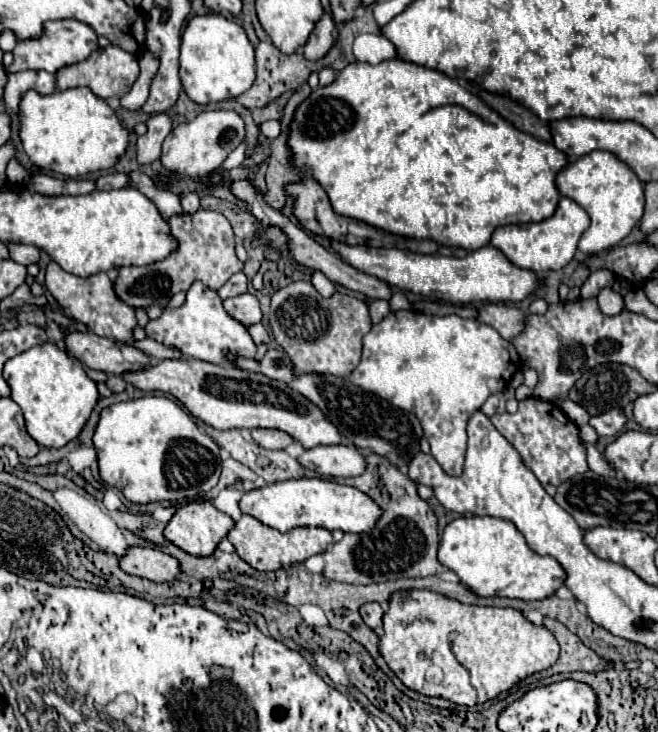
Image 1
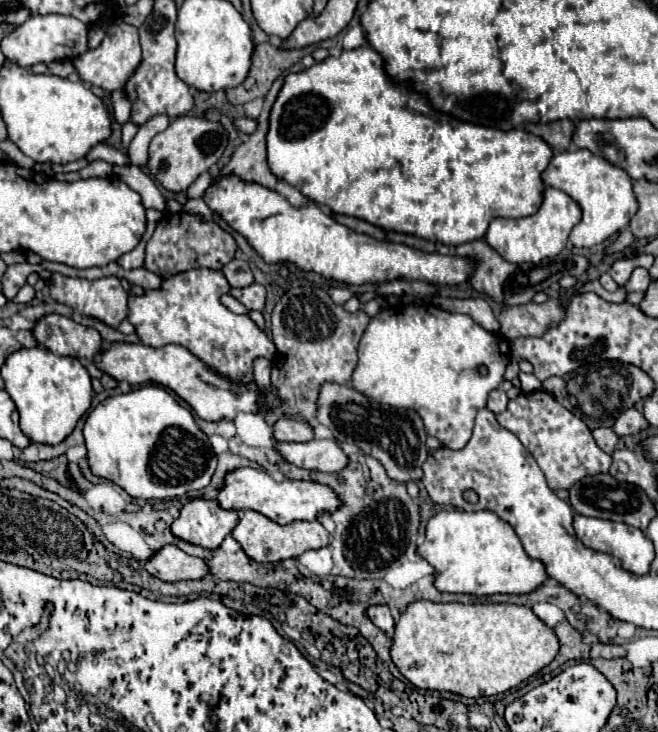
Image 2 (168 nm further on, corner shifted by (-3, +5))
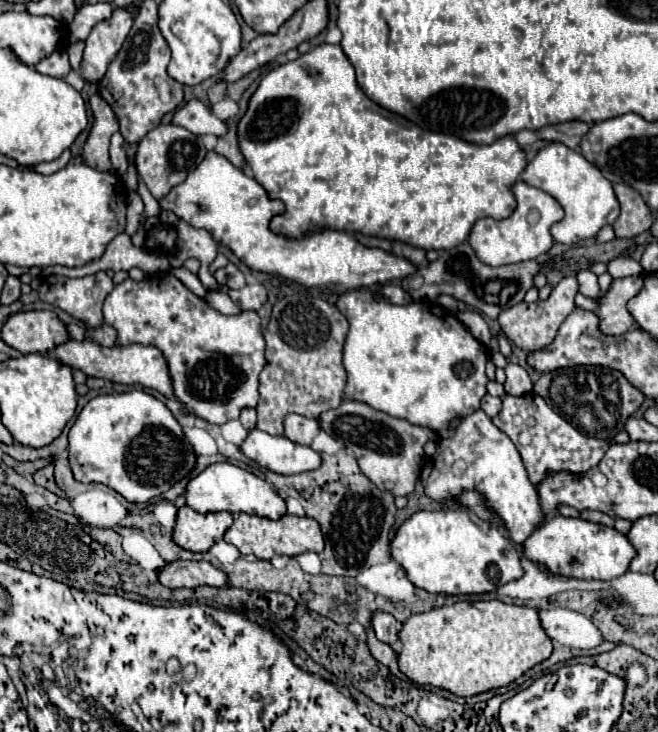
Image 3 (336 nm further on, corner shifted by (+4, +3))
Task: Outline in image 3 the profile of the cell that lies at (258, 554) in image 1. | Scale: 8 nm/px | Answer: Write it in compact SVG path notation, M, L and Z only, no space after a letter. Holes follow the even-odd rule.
M239 513L231 529L225 533L225 541L235 545L241 555L255 555L257 559L273 559L279 555L301 555L307 551L323 551L323 533L319 529L319 523L311 517L293 517L293 515L283 515L277 521L257 517L257 515L247 515Z

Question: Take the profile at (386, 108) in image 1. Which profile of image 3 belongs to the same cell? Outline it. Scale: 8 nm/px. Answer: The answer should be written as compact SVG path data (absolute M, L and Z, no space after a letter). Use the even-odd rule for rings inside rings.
M323 43L323 45L315 47L313 51L301 55L297 61L289 61L285 65L279 65L271 73L267 73L261 79L257 91L253 93L253 97L249 101L249 109L243 115L243 119L239 121L237 133L239 133L241 153L245 155L247 165L253 169L255 179L265 187L269 197L281 199L287 207L285 215L277 215L277 217L271 219L271 229L275 233L285 235L285 237L301 237L305 231L319 231L319 229L325 229L325 225L327 225L329 229L361 231L365 235L397 239L397 241L409 243L413 247L421 247L425 251L429 251L429 249L437 249L437 251L439 249L453 249L453 245L461 245L461 241L465 241L469 237L469 231L471 231L471 227L477 219L481 219L481 217L505 219L513 213L513 209L517 207L517 201L513 197L511 187L519 181L519 177L521 177L521 173L527 165L525 151L519 147L519 143L513 135L505 135L505 137L497 139L491 145L477 145L477 143L469 143L465 139L459 139L459 137L453 137L453 135L447 135L447 133L431 133L427 129L421 131L419 125L413 125L405 117L383 109L375 101L371 101L363 93L363 89L357 85L355 69L353 69L351 61L345 57L343 49L339 45L329 45L329 43Z

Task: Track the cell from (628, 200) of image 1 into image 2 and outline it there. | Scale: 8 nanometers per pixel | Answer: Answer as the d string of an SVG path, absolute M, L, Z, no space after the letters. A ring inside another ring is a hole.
M588 149L564 151L550 159L542 173L542 181L548 187L556 187L568 193L582 209L580 223L570 231L570 243L576 247L592 247L616 235L626 227L636 213L636 197L632 195L632 179L620 167L614 167L606 159L592 155Z

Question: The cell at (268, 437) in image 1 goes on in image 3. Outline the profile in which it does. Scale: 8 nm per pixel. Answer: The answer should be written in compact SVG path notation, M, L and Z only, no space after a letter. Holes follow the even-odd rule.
M301 415L285 417L283 427L285 427L283 435L287 439L291 439L293 443L299 443L299 445L311 445L315 435L321 431L317 419L307 419L307 417L301 417Z

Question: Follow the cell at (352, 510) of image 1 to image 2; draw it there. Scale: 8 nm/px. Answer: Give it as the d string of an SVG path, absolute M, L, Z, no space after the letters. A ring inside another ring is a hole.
M240 467L228 471L224 475L224 485L218 491L216 499L222 509L234 509L234 511L252 509L280 525L302 521L302 519L310 521L324 511L336 511L336 507L340 507L340 499L336 499L336 493L328 485L314 483L314 481L292 481L292 479L276 481L266 471L252 469L252 467Z

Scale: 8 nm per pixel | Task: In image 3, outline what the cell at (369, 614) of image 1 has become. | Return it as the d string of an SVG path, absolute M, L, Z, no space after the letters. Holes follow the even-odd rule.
M383 611L373 613L373 615L371 615L371 627L373 627L373 631L375 631L375 635L377 635L379 641L389 643L389 645L391 645L393 641L397 641L399 623L395 621L393 615L383 613Z

